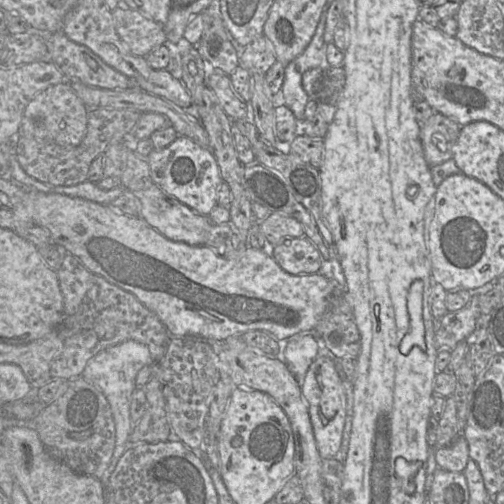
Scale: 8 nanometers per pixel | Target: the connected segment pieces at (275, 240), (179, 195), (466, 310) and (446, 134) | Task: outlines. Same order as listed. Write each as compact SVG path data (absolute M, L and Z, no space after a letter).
M272 213L266 219L258 222L269 247L274 247L285 239L305 235L303 226L299 221L283 214Z
M178 135L168 147L154 149L147 161L152 182L196 213L208 216L218 205L218 189L223 180L217 161L209 148L203 148L192 139Z
M473 295L469 303L461 310L456 312L447 312L436 325L435 342L438 349L453 350L455 346L464 340L468 340L470 346L470 340L475 329L480 323L480 317L482 316L479 309L478 302L479 295Z
M435 112L420 124L420 139L429 166L452 159L461 127L453 119L439 112Z

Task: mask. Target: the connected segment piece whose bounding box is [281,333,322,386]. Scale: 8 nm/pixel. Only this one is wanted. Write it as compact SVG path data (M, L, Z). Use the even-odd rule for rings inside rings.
M315 333L298 334L283 344L281 357L301 386L315 358L322 355L322 345Z

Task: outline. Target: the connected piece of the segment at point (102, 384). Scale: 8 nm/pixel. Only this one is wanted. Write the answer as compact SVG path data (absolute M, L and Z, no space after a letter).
M127 340L100 351L88 362L82 373L82 377L95 386L107 399L115 424L114 452L108 467L99 479L103 487L107 484L119 459L129 446L129 435L135 425L130 418L130 404L133 393L137 389L136 376L143 367L153 364L153 358L146 345L135 340Z

